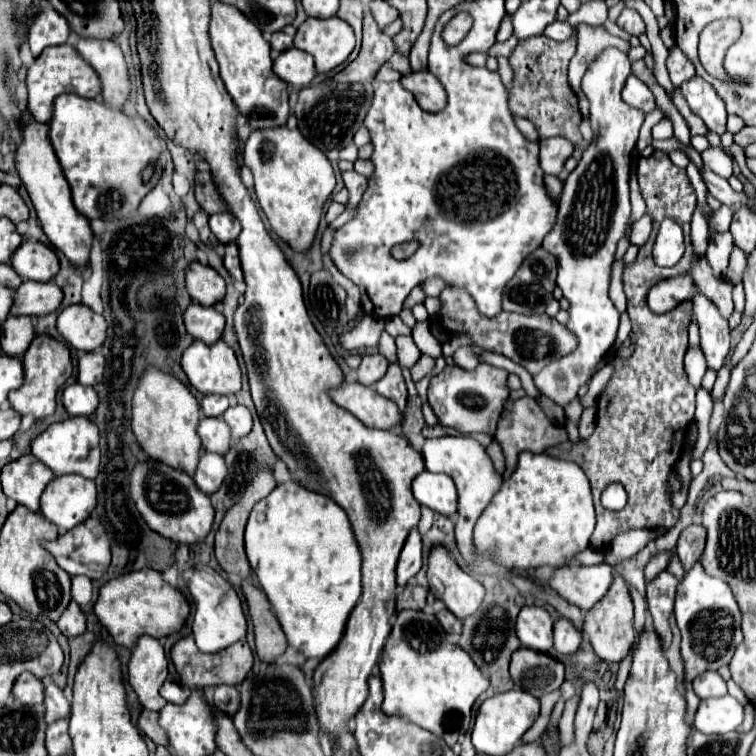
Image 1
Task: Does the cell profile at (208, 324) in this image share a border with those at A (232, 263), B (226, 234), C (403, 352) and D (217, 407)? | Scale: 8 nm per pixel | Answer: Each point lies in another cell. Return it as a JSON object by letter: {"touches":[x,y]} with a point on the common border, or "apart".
{"A":"apart","B":"apart","C":"apart","D":"apart"}

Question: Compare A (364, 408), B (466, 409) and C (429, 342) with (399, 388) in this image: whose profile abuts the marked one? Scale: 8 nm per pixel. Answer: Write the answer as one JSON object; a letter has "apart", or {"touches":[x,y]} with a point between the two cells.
{"A":{"touches":[387,398]},"B":"apart","C":"apart"}

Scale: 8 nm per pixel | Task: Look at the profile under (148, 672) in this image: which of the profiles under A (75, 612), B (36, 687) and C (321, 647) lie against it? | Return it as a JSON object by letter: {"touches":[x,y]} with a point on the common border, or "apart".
{"A":"apart","B":"apart","C":"apart"}

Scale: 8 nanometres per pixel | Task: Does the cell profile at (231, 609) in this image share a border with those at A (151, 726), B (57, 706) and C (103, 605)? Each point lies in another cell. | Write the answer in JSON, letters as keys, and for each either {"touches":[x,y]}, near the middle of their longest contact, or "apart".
{"A":"apart","B":"apart","C":{"touches":[188,600]}}

